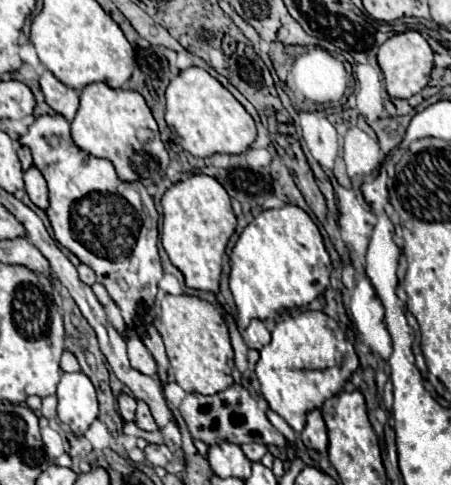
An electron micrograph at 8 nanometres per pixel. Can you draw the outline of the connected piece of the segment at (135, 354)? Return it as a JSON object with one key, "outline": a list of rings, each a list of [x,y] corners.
{"outline":[[[132,336],[128,340],[128,358],[130,358],[132,368],[136,368],[138,372],[146,376],[156,376],[156,362],[138,336]]]}

